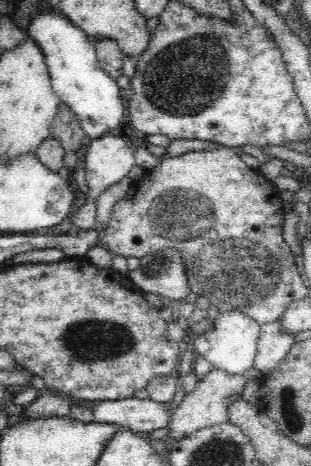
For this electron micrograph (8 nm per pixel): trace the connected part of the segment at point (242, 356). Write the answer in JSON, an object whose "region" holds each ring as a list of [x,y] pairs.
{"region":[[[241,311],[219,313],[214,324],[199,334],[191,349],[197,350],[215,369],[222,369],[231,375],[243,375],[254,367],[254,357],[258,351],[260,325]]]}

